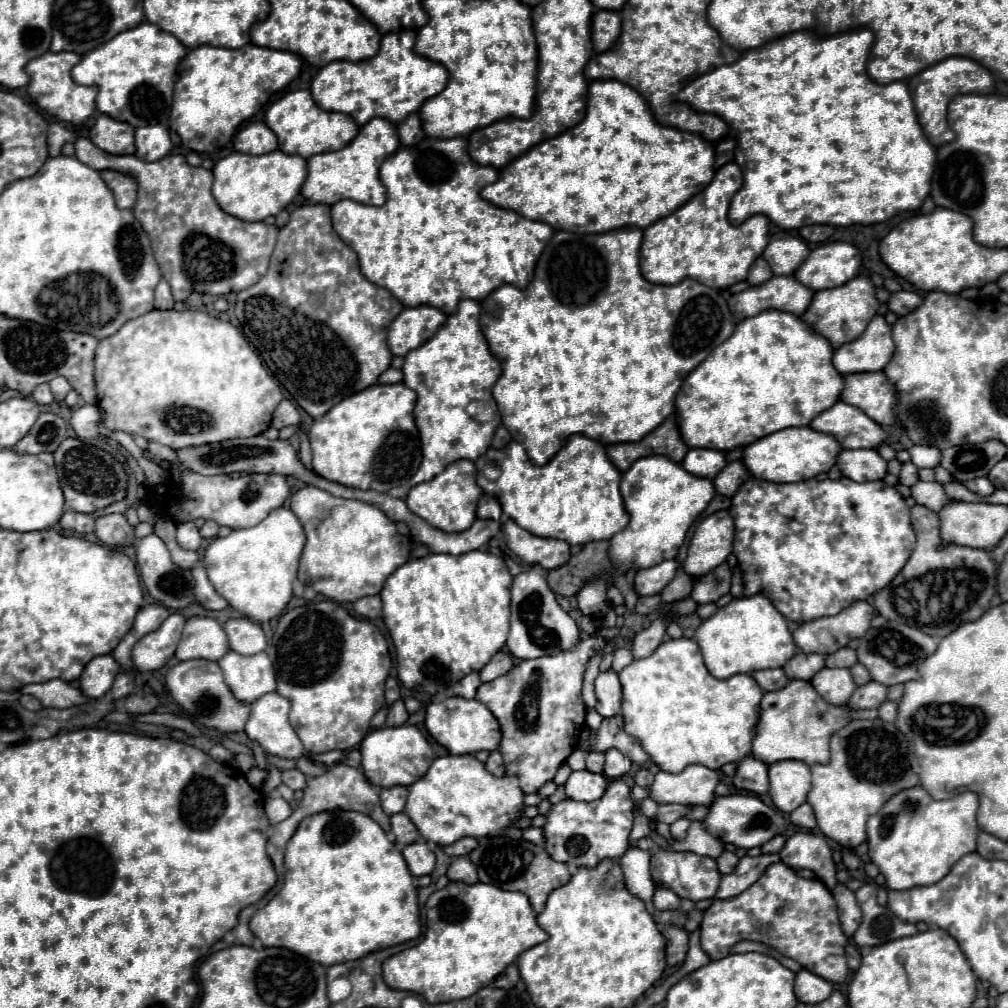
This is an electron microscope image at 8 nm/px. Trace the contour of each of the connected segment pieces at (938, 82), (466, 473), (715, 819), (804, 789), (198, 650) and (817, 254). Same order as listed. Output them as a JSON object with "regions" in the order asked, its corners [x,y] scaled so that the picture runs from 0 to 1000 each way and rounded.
{"regions":[[[[940,57],[938,61],[933,61],[917,70],[913,70],[911,74],[903,76],[901,88],[905,92],[911,120],[915,124],[917,132],[921,134],[919,138],[931,146],[931,144],[937,144],[946,138],[946,132],[944,132],[939,120],[942,98],[950,92],[984,92],[986,76],[980,68],[976,68],[974,64],[968,64],[968,61],[964,61],[960,57]]],[[[460,455],[460,457],[452,457],[444,461],[444,465],[440,465],[431,475],[409,483],[405,489],[403,501],[411,511],[419,513],[429,523],[444,527],[444,529],[454,529],[464,525],[470,519],[472,499],[476,491],[478,491],[478,485],[472,481],[472,463],[468,457]]],[[[730,787],[730,789],[716,789],[716,791],[710,789],[702,801],[700,811],[696,813],[696,820],[718,836],[724,836],[736,842],[746,842],[746,840],[758,838],[768,828],[776,826],[780,820],[780,814],[778,811],[772,809],[770,803],[758,799],[752,791]]],[[[770,755],[762,761],[764,791],[776,807],[792,803],[804,785],[804,761],[796,755]]],[[[188,612],[183,620],[175,654],[216,656],[226,646],[226,634],[220,620],[210,612]]],[[[817,241],[804,249],[788,275],[806,289],[833,285],[853,265],[851,247],[843,241]]]]}

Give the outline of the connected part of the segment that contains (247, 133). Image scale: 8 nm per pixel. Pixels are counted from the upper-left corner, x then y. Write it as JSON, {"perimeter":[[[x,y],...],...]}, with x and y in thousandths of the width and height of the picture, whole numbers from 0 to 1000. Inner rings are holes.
{"perimeter":[[[250,120],[234,132],[232,148],[246,154],[262,154],[262,152],[274,150],[276,140],[274,140],[274,134],[266,126],[262,126],[262,120]]]}

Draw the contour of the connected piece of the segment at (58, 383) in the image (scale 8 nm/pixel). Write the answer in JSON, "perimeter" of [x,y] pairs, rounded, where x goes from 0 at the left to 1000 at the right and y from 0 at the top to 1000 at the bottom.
{"perimeter":[[[56,374],[50,378],[50,386],[52,386],[52,392],[54,392],[54,398],[63,398],[63,394],[67,392],[67,388],[71,386],[69,380],[63,376],[63,374]]]}

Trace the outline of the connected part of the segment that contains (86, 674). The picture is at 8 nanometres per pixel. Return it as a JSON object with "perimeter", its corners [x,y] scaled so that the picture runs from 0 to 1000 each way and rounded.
{"perimeter":[[[111,650],[93,652],[79,670],[79,684],[89,693],[99,693],[109,682],[117,668],[117,658]]]}

